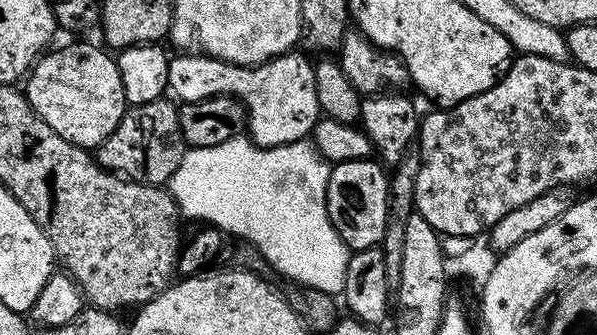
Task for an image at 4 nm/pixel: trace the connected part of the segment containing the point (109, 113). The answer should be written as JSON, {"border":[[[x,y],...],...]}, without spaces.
{"border":[[[72,42],[61,50],[49,49],[31,67],[26,78],[26,97],[33,112],[50,124],[62,140],[70,140],[75,146],[85,148],[102,145],[126,113],[122,78],[118,76],[115,57],[107,49],[97,46]]]}

